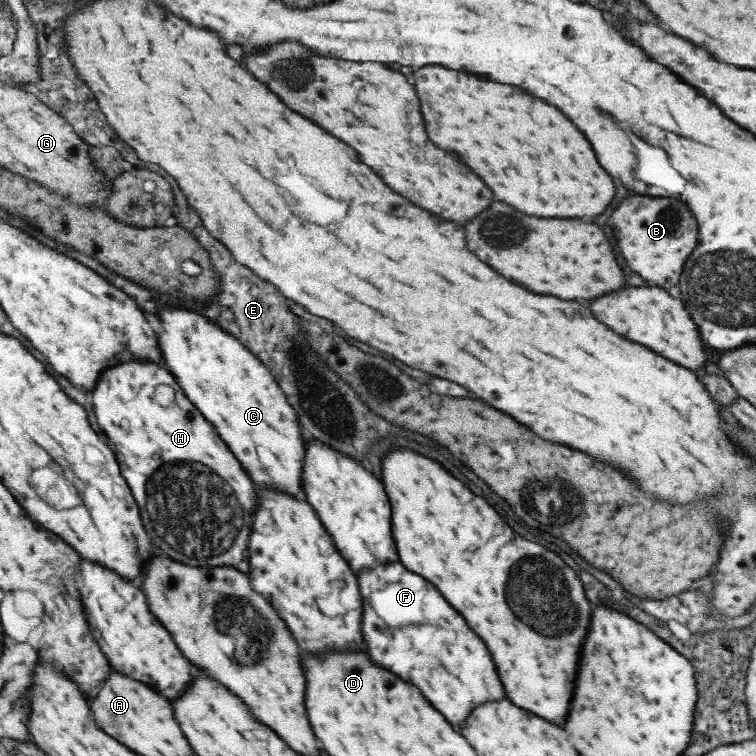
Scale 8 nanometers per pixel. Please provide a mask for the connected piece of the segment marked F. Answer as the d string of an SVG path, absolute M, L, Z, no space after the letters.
M400 560L379 563L376 568L359 573L359 580L364 597L363 628L365 640L369 640L369 654L373 660L397 672L403 680L417 684L451 724L457 724L459 728L463 720L467 720L467 716L473 712L473 706L477 708L483 702L505 699L504 682L501 682L500 674L497 674L500 670L497 670L485 642L467 626L465 618L443 598L443 594L437 588L431 588L429 580L408 570Z

